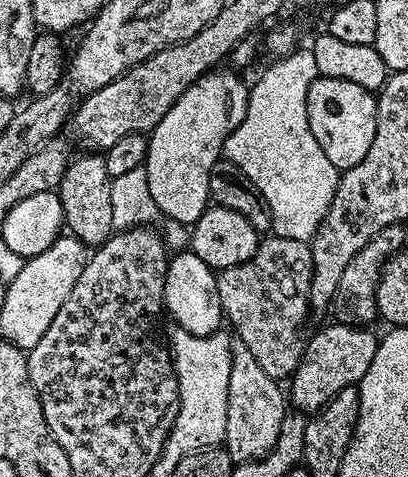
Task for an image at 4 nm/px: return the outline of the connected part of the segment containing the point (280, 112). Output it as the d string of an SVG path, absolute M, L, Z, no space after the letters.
M308 47L297 48L271 63L257 79L256 86L251 86L246 119L226 139L223 156L237 165L266 199L272 212L271 232L275 236L311 242L342 176L341 170L326 159L326 151L318 147L306 115L310 83L320 76L318 63L314 63Z

